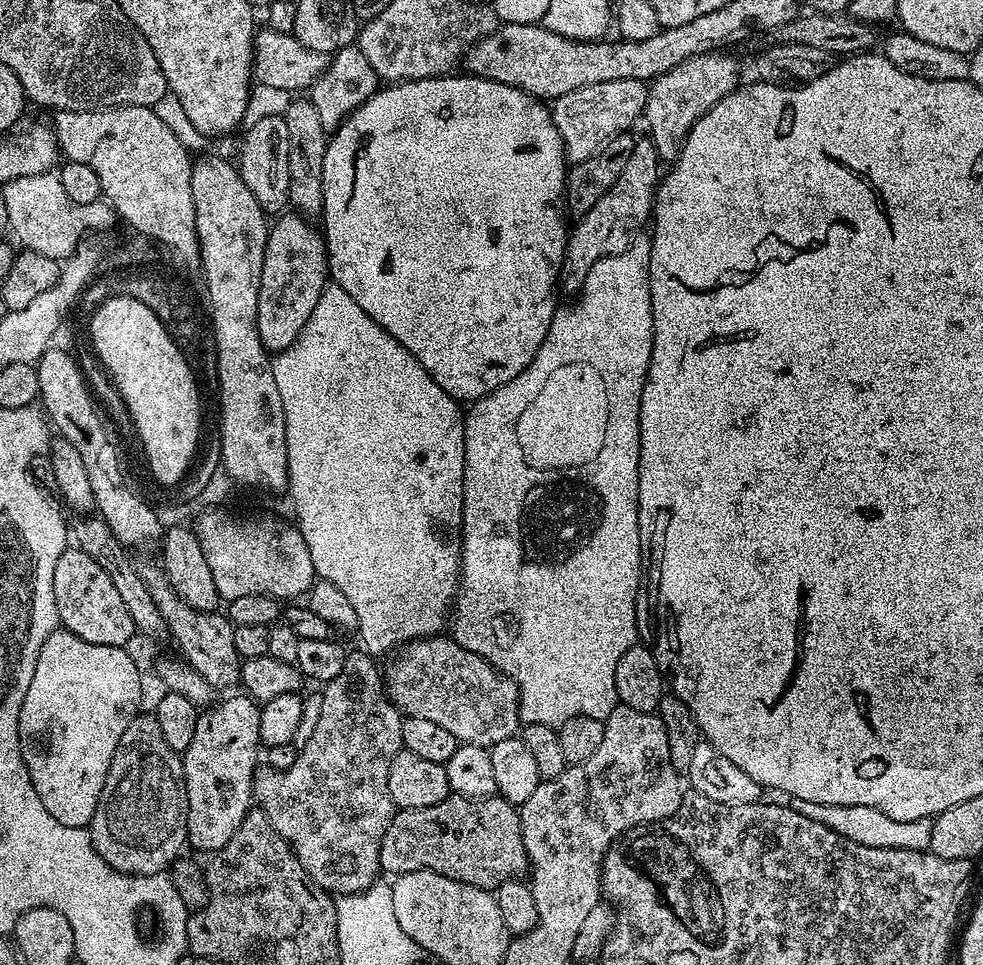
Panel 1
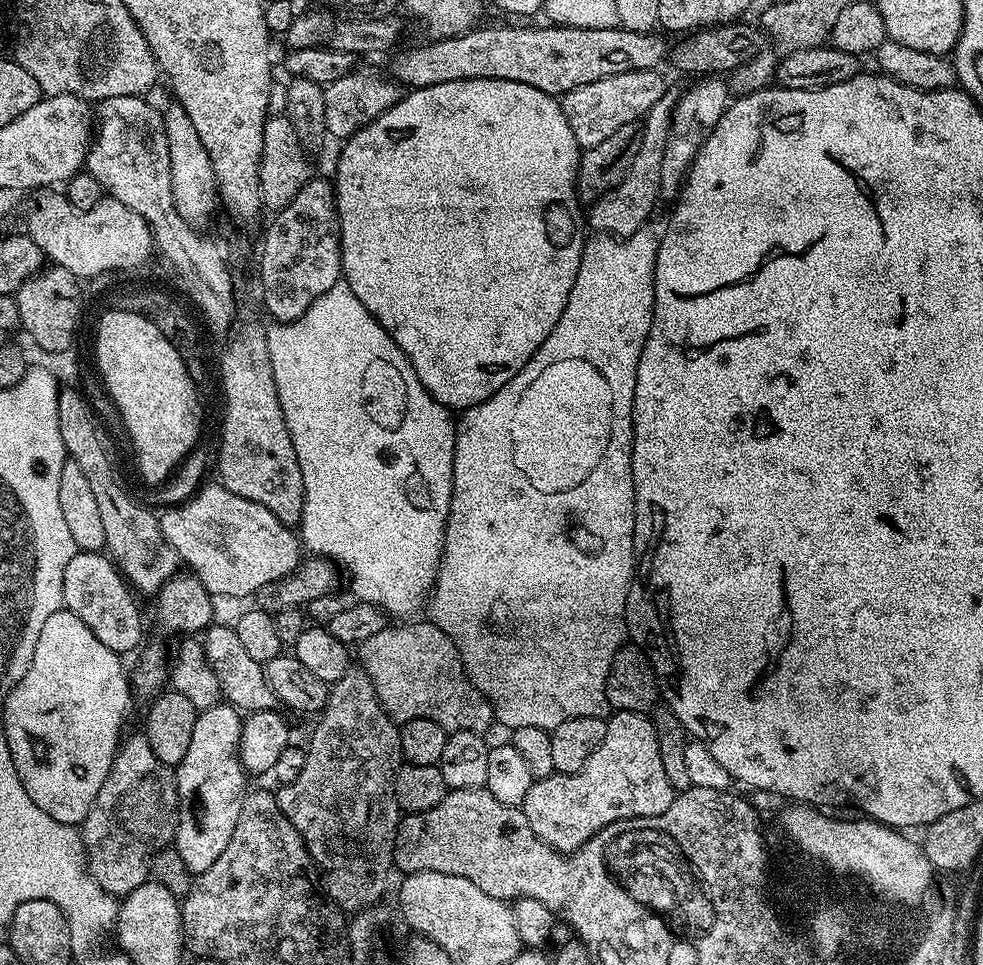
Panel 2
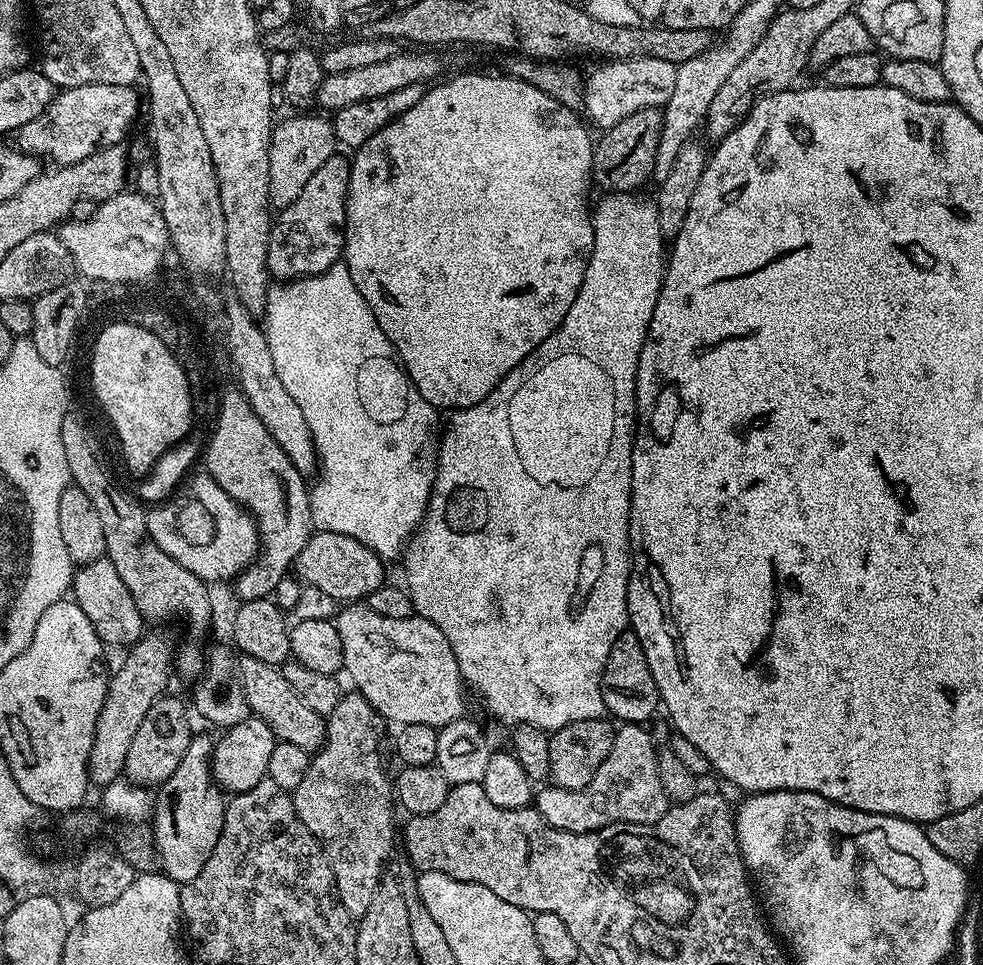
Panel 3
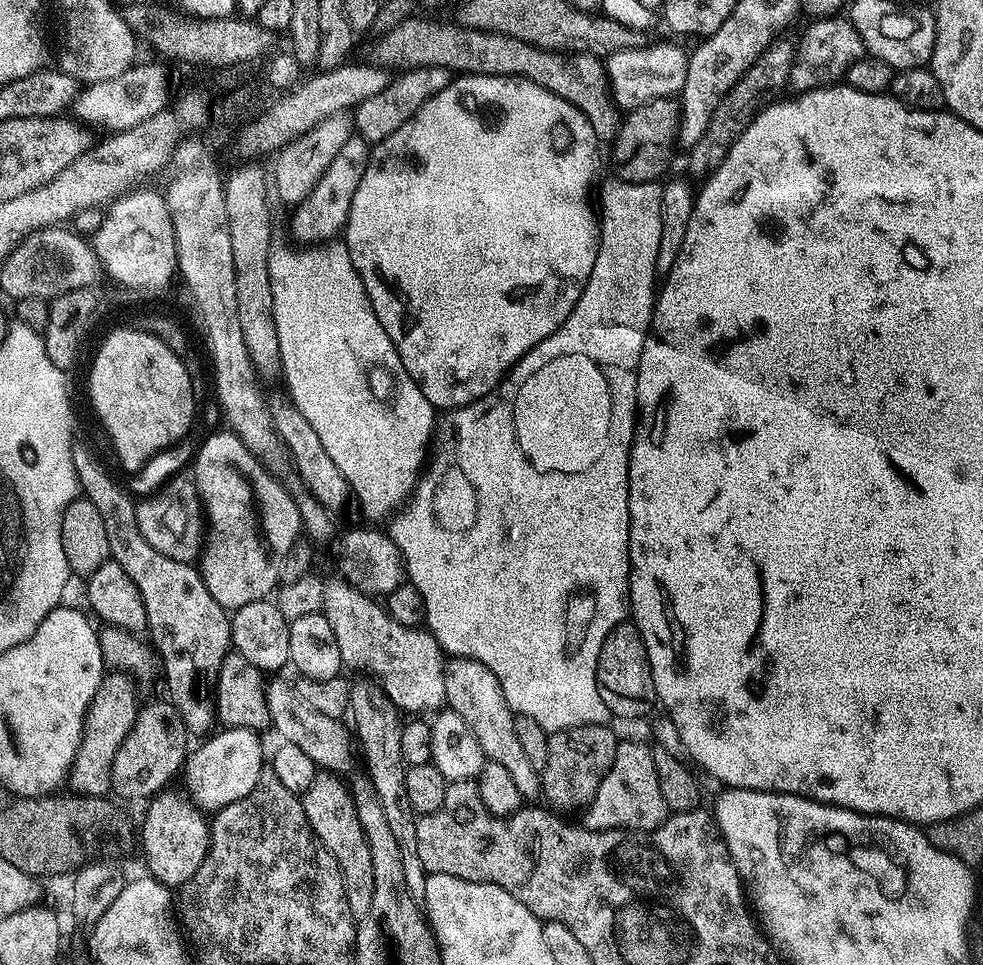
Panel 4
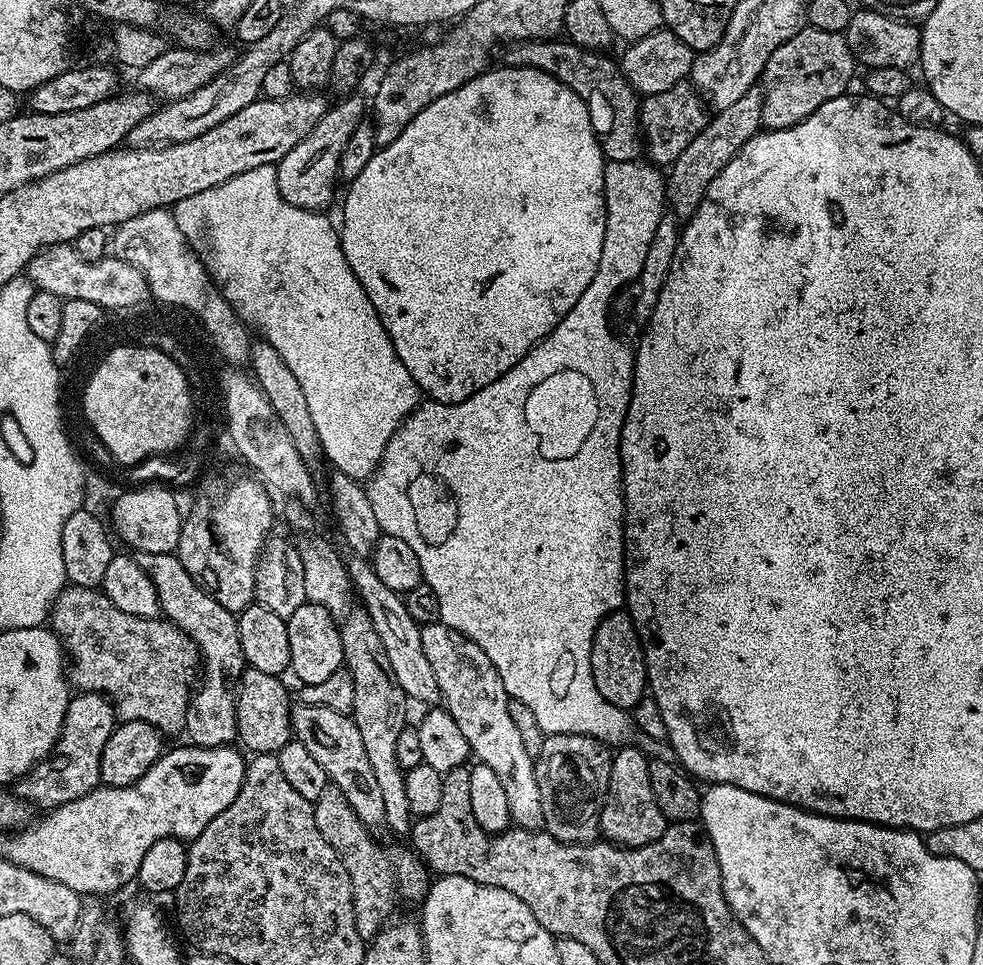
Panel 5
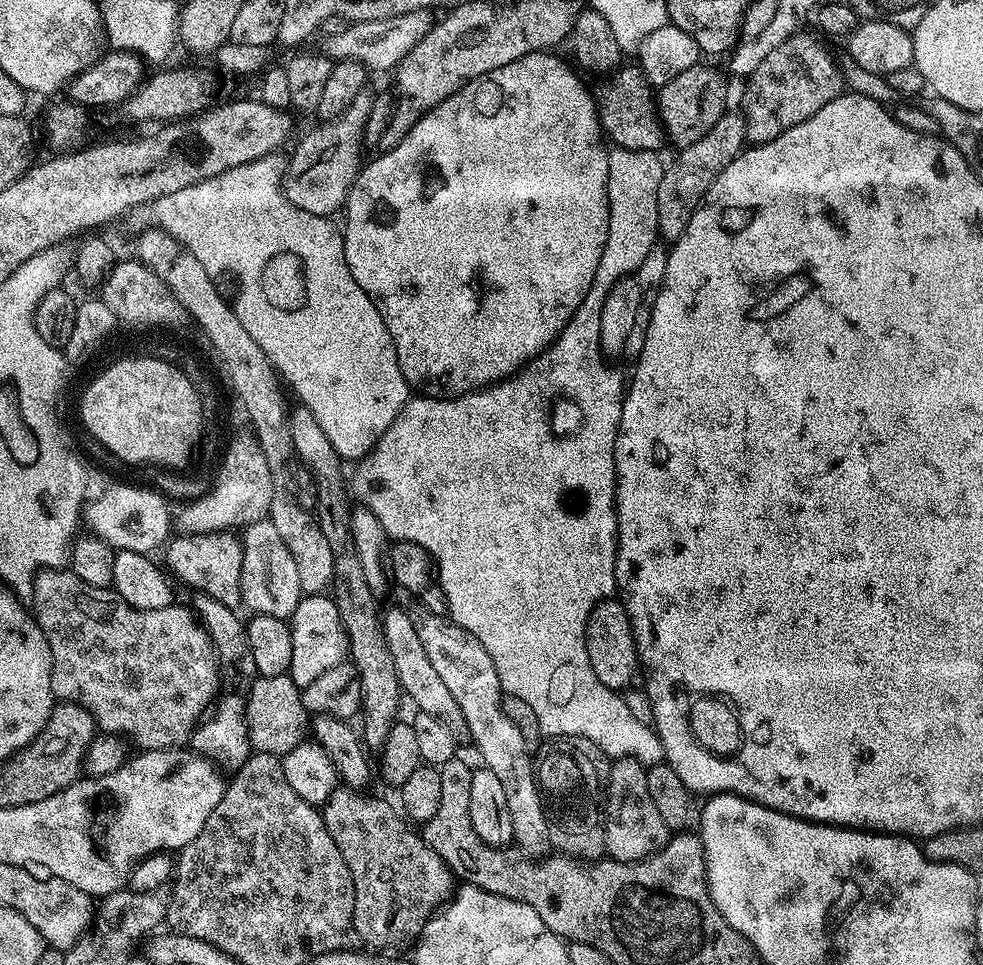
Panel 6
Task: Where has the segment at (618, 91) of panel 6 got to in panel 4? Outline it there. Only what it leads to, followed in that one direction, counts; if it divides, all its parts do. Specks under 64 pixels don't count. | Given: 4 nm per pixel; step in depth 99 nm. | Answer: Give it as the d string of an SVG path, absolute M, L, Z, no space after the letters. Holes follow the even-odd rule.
M413 14L406 20L400 20L398 26L379 33L372 44L372 53L366 56L367 63L373 68L382 68L392 74L409 72L415 68L447 68L453 74L466 76L521 76L546 90L550 94L558 94L566 102L570 102L594 126L597 141L615 141L616 134L622 123L621 109L616 107L611 91L608 87L608 69L605 61L598 56L591 56L585 52L551 52L538 46L530 46L530 42L522 42L522 38L510 38L506 34L485 32L478 28L467 28L460 22L443 24L440 20L427 20L424 16Z

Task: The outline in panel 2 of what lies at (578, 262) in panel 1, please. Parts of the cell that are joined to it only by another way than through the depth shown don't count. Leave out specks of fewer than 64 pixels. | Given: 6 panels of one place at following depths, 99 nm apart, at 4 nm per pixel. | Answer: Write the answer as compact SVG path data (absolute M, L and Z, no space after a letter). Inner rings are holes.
M672 90L665 91L658 102L648 111L648 115L642 121L644 134L642 136L642 147L638 150L634 162L630 162L630 170L626 178L616 188L610 188L603 193L591 205L592 213L586 216L587 223L596 227L595 231L617 238L633 236L635 232L641 231L648 220L648 215L656 208L656 200L661 199L660 183L662 182L662 154L666 150L666 138L670 134L672 125L672 110L676 107L677 93Z

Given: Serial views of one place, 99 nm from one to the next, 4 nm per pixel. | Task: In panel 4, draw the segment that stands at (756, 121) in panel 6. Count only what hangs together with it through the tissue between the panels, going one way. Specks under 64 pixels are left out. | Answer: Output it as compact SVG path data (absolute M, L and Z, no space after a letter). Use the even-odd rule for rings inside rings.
M843 15L831 16L825 20L812 20L809 28L800 36L800 45L794 48L794 59L788 74L787 83L793 93L812 92L816 88L827 88L843 81L848 68L866 54L858 30L854 30L851 20Z

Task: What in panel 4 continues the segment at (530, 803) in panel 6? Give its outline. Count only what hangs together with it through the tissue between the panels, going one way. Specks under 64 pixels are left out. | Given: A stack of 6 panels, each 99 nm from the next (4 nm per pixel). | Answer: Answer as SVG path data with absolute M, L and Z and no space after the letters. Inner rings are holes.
M457 656L449 659L444 665L444 681L446 682L446 704L453 712L457 712L470 726L474 738L478 738L478 746L482 746L488 760L503 766L518 788L518 794L525 801L536 802L541 799L540 773L530 766L530 761L522 751L522 745L514 734L514 713L508 707L502 694L502 686L498 678L482 662L471 660L469 656Z

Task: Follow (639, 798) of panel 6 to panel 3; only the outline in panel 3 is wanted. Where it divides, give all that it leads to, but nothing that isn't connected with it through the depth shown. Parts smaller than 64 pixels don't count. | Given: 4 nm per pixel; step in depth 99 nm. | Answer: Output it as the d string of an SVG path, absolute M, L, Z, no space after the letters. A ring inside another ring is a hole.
M621 723L610 754L594 770L594 778L578 790L544 786L535 793L534 807L550 826L567 832L593 832L611 824L653 824L666 814L670 801L658 778L657 741L644 724Z

